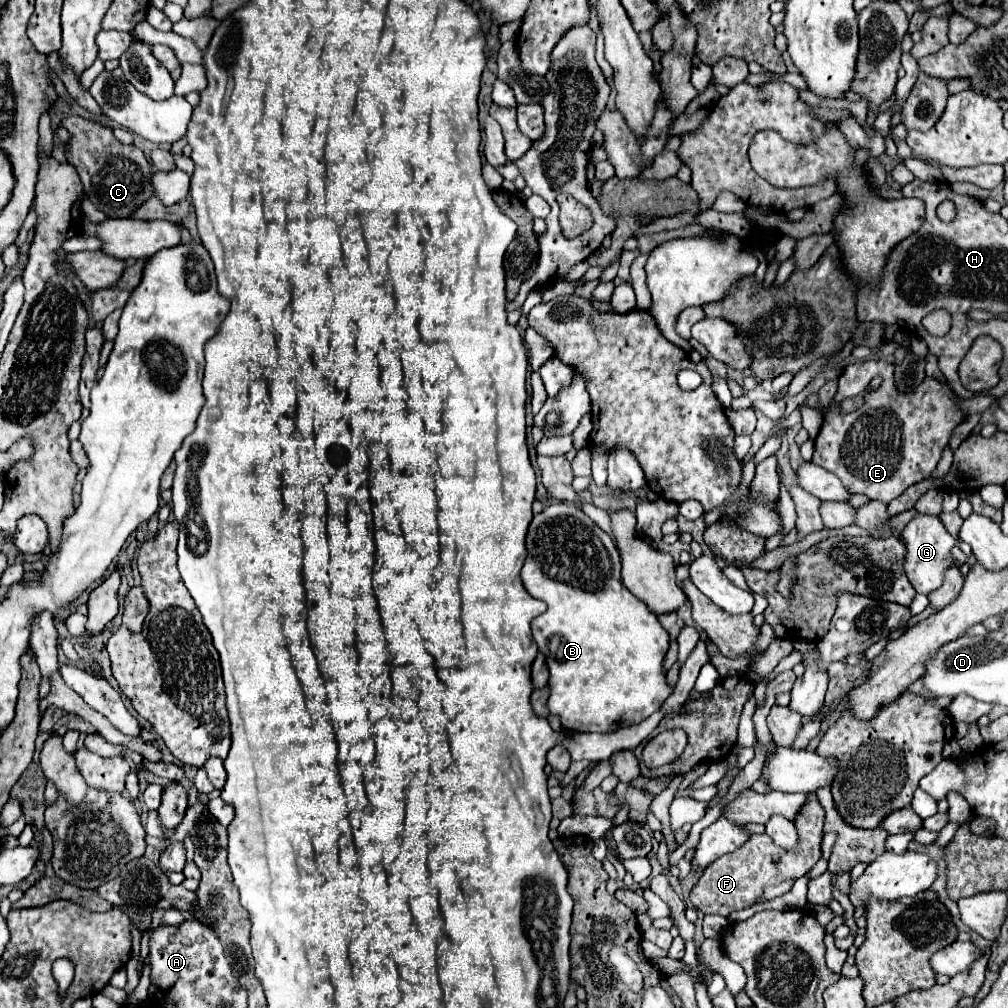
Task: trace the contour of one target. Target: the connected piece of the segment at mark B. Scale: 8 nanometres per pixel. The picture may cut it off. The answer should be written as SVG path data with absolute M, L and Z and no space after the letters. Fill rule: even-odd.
M558 502L558 504L552 504L544 512L534 516L534 520L530 522L530 528L528 528L526 548L528 548L528 558L526 558L524 568L522 568L524 588L534 598L544 600L548 604L548 610L542 616L532 620L532 634L534 634L534 640L536 640L540 652L546 656L546 664L550 668L550 688L552 688L550 698L548 698L550 714L556 714L560 718L564 730L574 730L574 732L614 732L620 726L640 724L652 712L660 710L664 700L674 692L672 686L666 682L666 672L664 672L664 656L668 652L670 638L668 638L668 632L662 628L662 624L658 622L658 616L652 610L648 610L648 606L642 600L638 600L622 584L622 578L620 578L620 554L618 554L618 548L614 546L612 538L606 532L602 532L602 528L598 528L578 506Z

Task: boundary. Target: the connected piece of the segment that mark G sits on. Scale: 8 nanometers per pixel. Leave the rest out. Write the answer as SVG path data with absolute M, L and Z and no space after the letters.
M916 514L908 526L904 528L904 540L906 540L906 564L904 572L914 586L918 594L930 594L932 590L938 590L944 580L944 570L952 566L954 558L950 556L950 550L958 544L954 536L950 536L940 520L940 516L934 514Z

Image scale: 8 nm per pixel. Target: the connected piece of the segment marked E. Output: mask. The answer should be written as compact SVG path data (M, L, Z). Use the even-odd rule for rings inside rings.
M860 360L860 362L852 362L844 368L842 376L838 378L838 392L836 392L836 404L840 404L844 398L852 398L864 394L864 406L850 412L850 414L842 414L840 410L830 408L830 412L824 412L824 422L820 428L820 434L816 438L816 448L814 448L814 458L812 462L834 472L842 484L856 494L866 494L872 500L884 500L886 504L894 498L898 498L906 488L910 488L916 482L922 482L924 478L928 478L934 470L936 464L942 458L944 448L948 446L952 432L956 426L960 426L964 422L964 412L960 410L960 406L956 404L956 396L952 394L952 390L948 388L946 382L940 384L938 378L928 376L912 394L902 394L896 390L894 384L894 366L886 360ZM874 376L882 376L884 382L878 390L874 392L866 392L868 382Z

